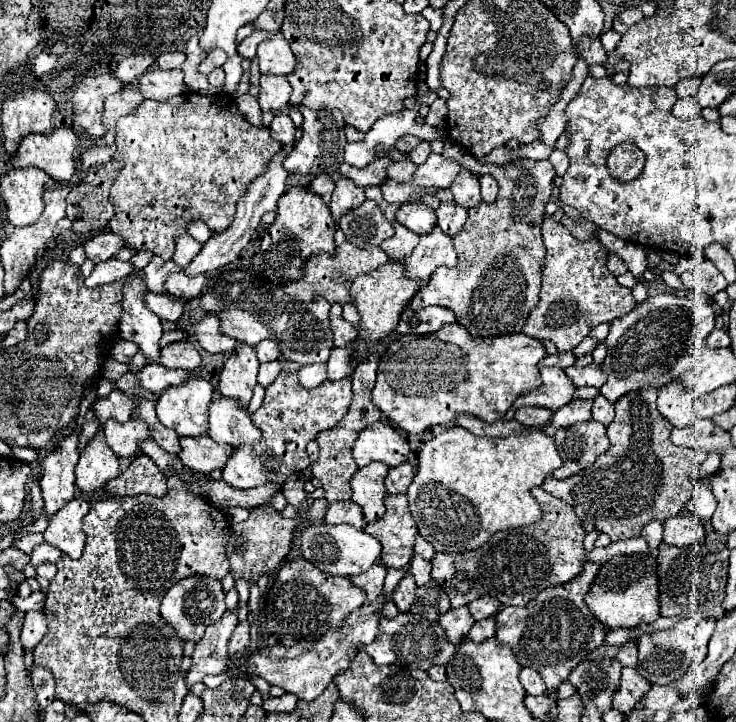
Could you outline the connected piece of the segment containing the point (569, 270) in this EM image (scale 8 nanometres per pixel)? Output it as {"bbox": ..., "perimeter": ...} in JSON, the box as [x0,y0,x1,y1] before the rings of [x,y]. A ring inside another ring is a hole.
{"bbox":[524,216,636,352],"perimeter":[[[552,216],[542,220],[540,230],[546,246],[540,302],[530,312],[524,332],[540,342],[548,340],[556,344],[558,352],[572,352],[594,326],[626,316],[636,306],[636,300],[632,298],[630,290],[622,288],[616,282],[616,276],[608,272],[606,264],[612,252],[604,248],[598,238],[578,240]]]}

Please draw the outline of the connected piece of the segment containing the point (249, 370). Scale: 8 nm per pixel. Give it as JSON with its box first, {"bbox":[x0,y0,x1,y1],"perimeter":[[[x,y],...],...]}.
{"bbox":[218,344,258,408],"perimeter":[[[242,344],[234,356],[230,356],[224,362],[224,368],[220,372],[218,390],[224,398],[236,400],[242,408],[248,406],[252,398],[252,390],[256,386],[256,374],[258,374],[258,360],[256,350],[252,346]]]}

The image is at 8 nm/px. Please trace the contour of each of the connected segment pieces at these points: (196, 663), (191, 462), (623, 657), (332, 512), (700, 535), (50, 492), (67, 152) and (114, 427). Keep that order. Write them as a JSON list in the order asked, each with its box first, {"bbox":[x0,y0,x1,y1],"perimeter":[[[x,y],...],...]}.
[{"bbox":[186,612,238,688],"perimeter":[[[224,612],[220,622],[212,624],[212,628],[206,628],[200,644],[196,644],[196,648],[192,652],[192,666],[186,672],[188,688],[202,682],[204,676],[220,674],[228,668],[226,644],[230,640],[236,624],[238,624],[236,612]]]},{"bbox":[178,436,234,474],"perimeter":[[[210,436],[196,438],[180,438],[182,452],[178,454],[182,464],[190,470],[210,474],[216,468],[224,468],[230,460],[234,448],[228,444],[216,444]]]},{"bbox":[616,642,638,666],"perimeter":[[[626,642],[624,648],[616,654],[616,658],[622,662],[622,666],[636,666],[636,662],[638,662],[636,654],[638,654],[636,642]]]},{"bbox":[326,502,366,530],"perimeter":[[[336,502],[328,506],[326,512],[326,522],[328,524],[352,524],[358,530],[366,528],[366,520],[362,516],[362,510],[354,502]]]},{"bbox":[664,514,706,548],"perimeter":[[[692,514],[672,516],[664,520],[664,542],[676,548],[684,548],[690,544],[700,544],[706,540],[704,526]]]},{"bbox":[42,410,86,520],"perimeter":[[[80,410],[80,420],[76,426],[76,432],[60,442],[60,448],[50,452],[44,458],[42,468],[42,498],[44,498],[44,514],[50,520],[72,496],[76,496],[76,484],[74,484],[74,466],[78,462],[78,434],[82,428],[86,410]]]},{"bbox":[14,130,80,182],"perimeter":[[[56,130],[48,138],[38,138],[38,142],[34,136],[26,136],[14,156],[14,164],[36,166],[54,180],[68,182],[76,172],[80,140],[72,130]]]},{"bbox":[104,416,152,458],"perimeter":[[[132,416],[126,424],[108,420],[104,424],[104,442],[118,458],[132,458],[140,452],[140,444],[152,440],[152,430],[144,420]]]}]

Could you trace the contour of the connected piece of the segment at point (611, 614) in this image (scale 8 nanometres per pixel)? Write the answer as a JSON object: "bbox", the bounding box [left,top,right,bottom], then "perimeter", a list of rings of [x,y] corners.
{"bbox":[584,556,660,630],"perimeter":[[[616,556],[606,562],[596,574],[584,602],[592,616],[608,630],[634,628],[642,622],[650,624],[660,616],[658,586],[656,586],[656,558],[644,556]]]}

